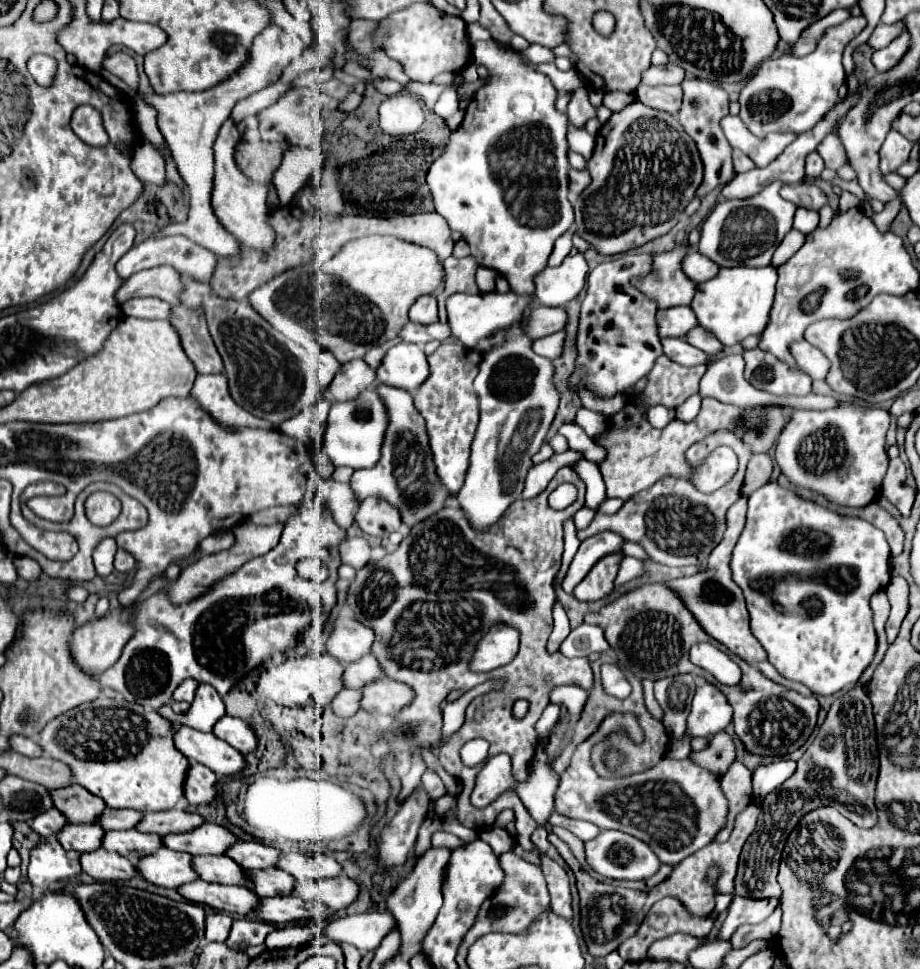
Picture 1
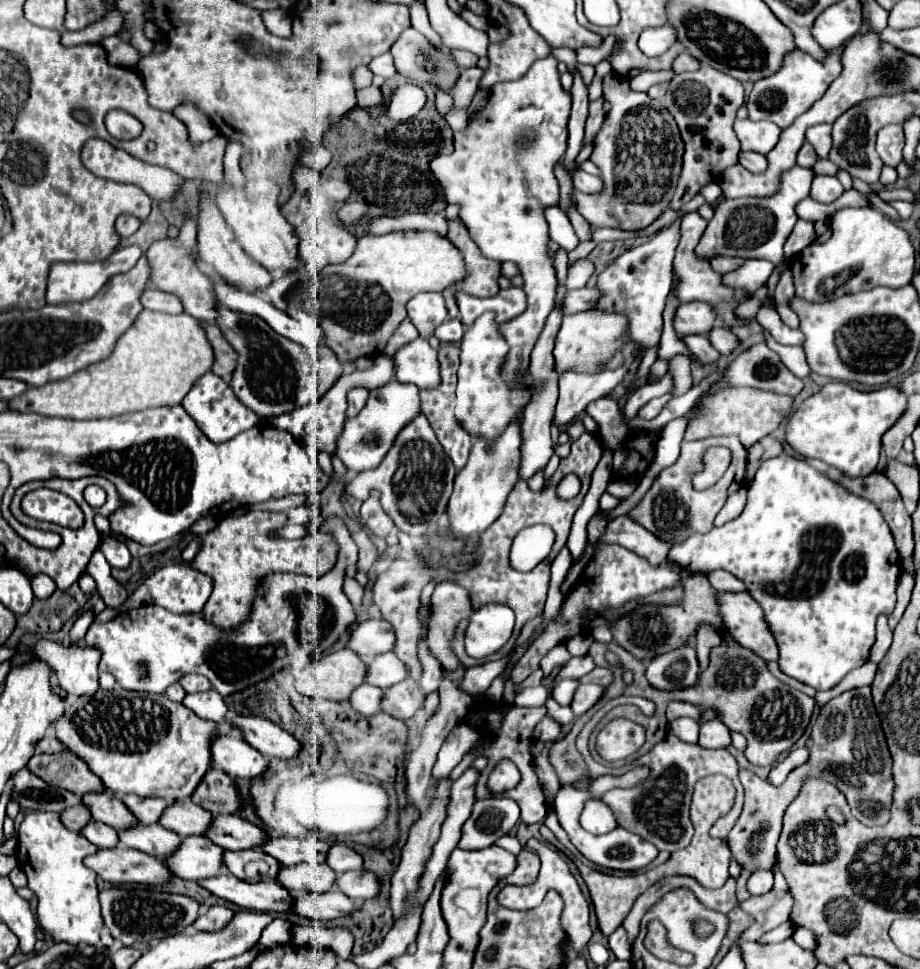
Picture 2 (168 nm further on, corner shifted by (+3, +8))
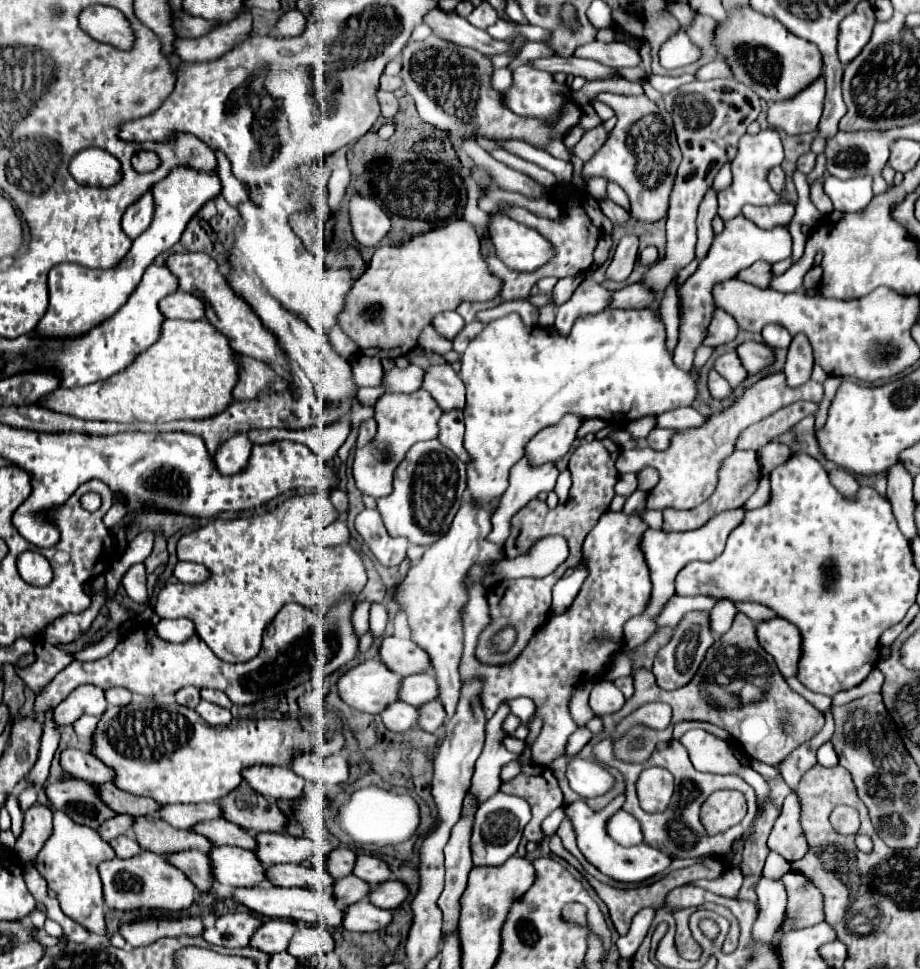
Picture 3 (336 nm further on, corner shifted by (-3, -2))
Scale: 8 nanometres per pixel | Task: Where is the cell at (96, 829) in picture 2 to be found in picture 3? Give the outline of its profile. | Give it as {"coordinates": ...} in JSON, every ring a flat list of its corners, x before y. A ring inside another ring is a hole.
{"coordinates":[[122,836,122,838,114,838,108,842,112,846,112,850,116,852,118,858,130,858,136,856,138,852,142,852,142,848,134,842,132,836]]}

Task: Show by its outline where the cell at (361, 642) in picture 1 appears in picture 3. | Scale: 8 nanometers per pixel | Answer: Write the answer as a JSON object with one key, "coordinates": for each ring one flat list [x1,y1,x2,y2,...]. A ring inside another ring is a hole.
{"coordinates":[[384,636,378,648,378,656,388,666,388,670,394,670,400,676,430,670,428,654,412,640,404,640,398,636]]}

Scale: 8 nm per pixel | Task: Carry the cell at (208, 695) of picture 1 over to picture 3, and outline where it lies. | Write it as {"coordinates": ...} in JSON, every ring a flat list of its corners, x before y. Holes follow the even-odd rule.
{"coordinates":[[200,702,196,706,196,712,210,724,210,726,220,726,220,724,228,724,232,720,232,714,230,710,222,708,222,706,216,706,212,702]]}

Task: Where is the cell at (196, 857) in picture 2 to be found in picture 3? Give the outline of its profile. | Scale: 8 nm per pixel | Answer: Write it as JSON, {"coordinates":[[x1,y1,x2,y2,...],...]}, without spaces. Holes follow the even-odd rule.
{"coordinates":[[212,846,208,852,214,882,228,886,258,886,264,882,264,866,252,850,234,846]]}

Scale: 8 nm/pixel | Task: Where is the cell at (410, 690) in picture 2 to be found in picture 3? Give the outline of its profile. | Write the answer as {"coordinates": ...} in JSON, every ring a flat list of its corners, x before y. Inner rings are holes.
{"coordinates":[[438,700,426,702,426,706,418,706,418,728,436,734,446,718,446,712]]}

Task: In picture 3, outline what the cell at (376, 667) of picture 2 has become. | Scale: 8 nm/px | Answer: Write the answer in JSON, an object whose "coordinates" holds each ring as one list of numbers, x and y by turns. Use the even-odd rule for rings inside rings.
{"coordinates":[[430,672,406,676,406,678,402,678,402,690,398,690,398,694,400,694,400,700,404,700,412,706,420,706,424,702,436,700,438,698,436,678]]}

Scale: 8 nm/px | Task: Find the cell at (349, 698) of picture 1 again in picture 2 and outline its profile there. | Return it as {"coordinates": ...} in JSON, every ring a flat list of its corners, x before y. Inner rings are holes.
{"coordinates":[[362,684,360,688,356,688,356,692,352,692,350,704,362,716,374,716,376,712,380,712,382,698,384,698,384,690,370,684]]}

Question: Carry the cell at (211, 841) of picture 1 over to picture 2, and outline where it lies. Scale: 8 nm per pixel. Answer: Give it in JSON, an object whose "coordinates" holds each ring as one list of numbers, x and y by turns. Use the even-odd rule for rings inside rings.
{"coordinates":[[216,816,206,836,212,842,224,842,226,850,248,850,268,842,266,830,240,816]]}

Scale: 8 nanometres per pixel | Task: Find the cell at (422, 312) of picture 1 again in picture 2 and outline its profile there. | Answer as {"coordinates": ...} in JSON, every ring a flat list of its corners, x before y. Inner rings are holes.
{"coordinates":[[424,292,414,296,408,302,408,316,412,324,418,328,420,338,432,336,434,330,448,318,448,310,444,306,442,294]]}

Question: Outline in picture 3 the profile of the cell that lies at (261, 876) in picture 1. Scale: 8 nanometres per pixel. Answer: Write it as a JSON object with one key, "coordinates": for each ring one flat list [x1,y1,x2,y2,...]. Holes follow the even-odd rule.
{"coordinates":[[352,874,338,878,334,882,334,900,338,900,338,906,342,906,342,908,364,900,368,892,370,892,370,884]]}

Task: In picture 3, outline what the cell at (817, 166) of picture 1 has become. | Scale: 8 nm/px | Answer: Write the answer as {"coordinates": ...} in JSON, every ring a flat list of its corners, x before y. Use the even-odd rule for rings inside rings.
{"coordinates":[[808,152,808,154,800,156,800,160,798,160,798,170,800,170,802,174,810,174,810,172,814,170,814,164,816,164,816,154,814,154,814,152]]}

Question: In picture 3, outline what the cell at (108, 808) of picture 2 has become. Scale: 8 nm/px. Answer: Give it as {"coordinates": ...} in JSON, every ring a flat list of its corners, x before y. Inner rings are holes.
{"coordinates":[[158,816,134,818,134,836,144,850,156,854,170,854,190,848,208,852,212,848,212,844,204,836,190,830,176,830]]}

